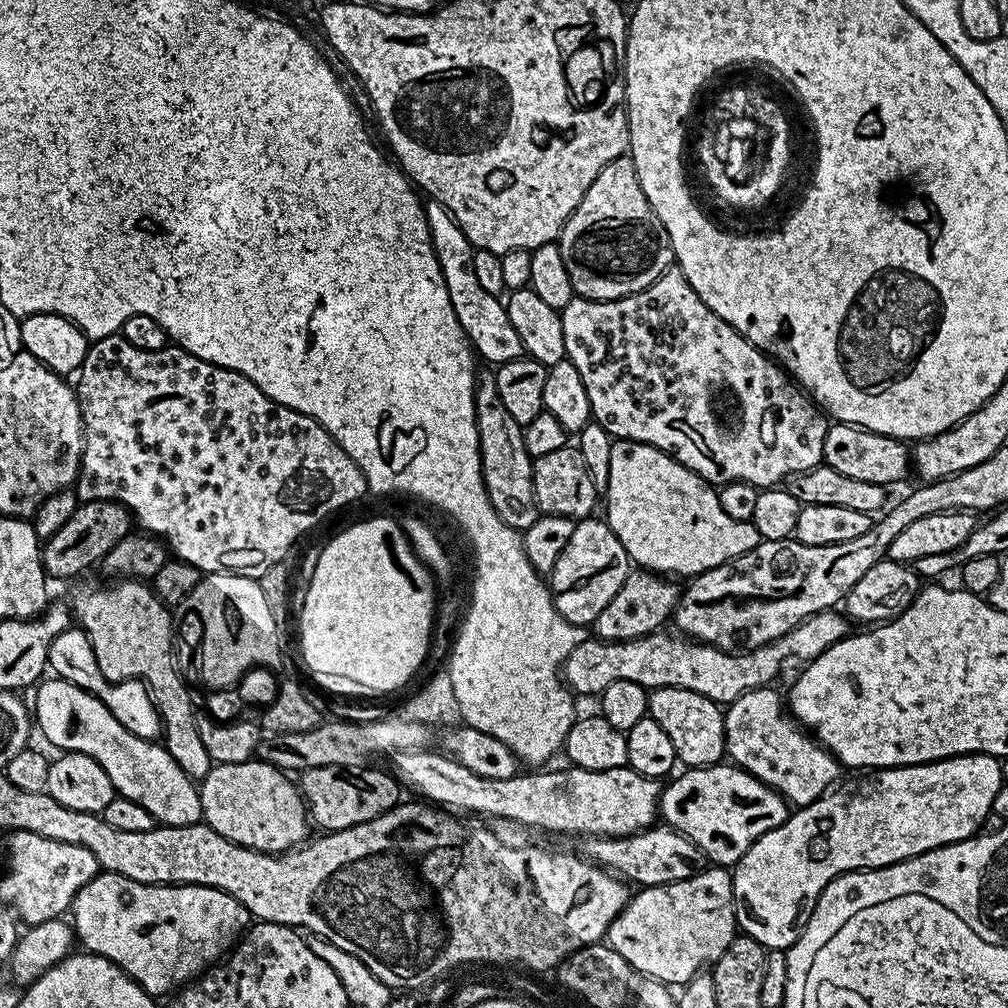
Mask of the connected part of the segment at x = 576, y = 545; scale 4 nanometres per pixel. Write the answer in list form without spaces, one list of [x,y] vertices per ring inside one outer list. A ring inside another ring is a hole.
[[[596,519],[576,520],[574,534],[570,534],[570,542],[566,542],[562,554],[558,554],[558,562],[554,562],[554,570],[550,573],[552,605],[566,622],[581,626],[591,626],[598,614],[610,606],[630,571],[628,551],[622,546],[618,534],[614,534],[607,519]]]

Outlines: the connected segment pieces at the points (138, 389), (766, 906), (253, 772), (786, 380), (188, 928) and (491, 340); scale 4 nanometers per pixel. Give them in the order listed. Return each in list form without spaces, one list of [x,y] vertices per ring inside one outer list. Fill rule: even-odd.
[[[123,334],[115,336],[101,336],[93,339],[88,346],[86,358],[80,363],[78,369],[78,377],[80,381],[75,381],[76,397],[80,399],[80,417],[84,423],[84,449],[82,450],[82,458],[80,459],[80,474],[76,477],[74,491],[81,501],[86,500],[113,500],[118,502],[124,508],[127,508],[133,521],[137,525],[140,524],[145,533],[151,534],[164,541],[169,553],[177,560],[185,560],[190,562],[190,566],[194,566],[202,574],[235,574],[238,576],[250,576],[259,578],[262,574],[266,574],[266,570],[270,570],[270,566],[281,563],[285,559],[284,555],[292,548],[292,543],[299,538],[303,532],[308,532],[315,526],[319,520],[327,518],[331,512],[336,512],[339,508],[344,508],[347,504],[352,504],[355,500],[360,500],[366,496],[368,492],[368,483],[364,481],[362,470],[354,462],[354,458],[350,458],[346,454],[346,450],[342,450],[342,446],[338,446],[338,442],[333,438],[327,430],[322,427],[314,418],[310,418],[306,414],[302,414],[293,408],[282,406],[278,402],[274,402],[266,394],[262,394],[262,390],[258,390],[258,386],[254,386],[254,382],[250,382],[250,378],[246,378],[242,374],[238,374],[229,368],[223,368],[217,364],[206,362],[202,358],[198,358],[194,354],[190,354],[184,348],[179,346],[169,346],[162,350],[138,350],[138,346],[130,346],[130,342],[126,342]]]
[[[973,752],[967,756],[948,756],[945,760],[931,760],[929,764],[906,764],[903,768],[882,768],[873,771],[865,780],[852,784],[849,788],[833,787],[814,802],[797,807],[774,830],[762,834],[748,847],[746,854],[736,861],[731,869],[732,874],[732,897],[736,899],[736,923],[739,931],[745,936],[754,938],[765,950],[787,950],[800,937],[801,931],[808,919],[812,917],[812,908],[816,900],[822,894],[822,890],[843,872],[858,872],[870,868],[885,868],[891,864],[897,864],[903,860],[914,858],[923,852],[929,852],[935,848],[941,848],[947,844],[953,844],[959,840],[967,840],[969,836],[975,836],[981,831],[986,814],[992,810],[994,794],[998,794],[1001,784],[1005,783],[1000,773],[1000,760],[994,756],[988,756],[984,752]]]
[[[253,758],[237,764],[216,764],[199,781],[203,823],[222,838],[256,852],[279,854],[303,845],[309,839],[310,817],[304,797],[281,769]]]
[[[678,266],[667,268],[666,271],[659,276],[650,286],[646,286],[646,290],[638,290],[629,296],[623,296],[617,300],[587,300],[584,296],[576,296],[569,304],[567,304],[560,313],[562,318],[562,338],[566,342],[565,357],[572,363],[574,370],[578,370],[578,375],[582,378],[582,386],[586,386],[586,398],[590,398],[590,410],[592,411],[592,420],[600,424],[616,440],[633,440],[634,442],[642,442],[654,446],[658,450],[662,450],[667,456],[673,456],[682,466],[689,468],[694,474],[698,474],[704,480],[708,481],[713,486],[728,484],[732,480],[738,482],[746,482],[753,484],[758,490],[770,488],[779,485],[781,482],[788,479],[789,476],[805,472],[811,468],[816,468],[819,464],[824,463],[824,447],[826,446],[826,434],[830,423],[829,417],[814,403],[811,396],[788,375],[787,371],[777,361],[769,358],[759,348],[754,347],[741,332],[734,330],[734,326],[730,326],[722,318],[718,318],[718,314],[714,314],[714,310],[710,310],[706,306],[706,302],[702,302],[702,298],[698,298],[698,294],[690,286],[690,282],[682,274],[682,270]]]
[[[101,871],[78,890],[70,909],[70,923],[75,939],[79,943],[81,940],[91,955],[105,956],[141,984],[149,996],[161,998],[175,993],[213,967],[248,931],[250,917],[238,898],[217,888],[201,884],[143,884],[126,878],[121,872]]]
[[[436,200],[427,201],[426,211],[430,238],[438,266],[442,270],[442,278],[446,282],[446,294],[450,294],[450,306],[454,306],[454,314],[468,336],[468,341],[472,343],[473,353],[481,361],[489,360],[492,363],[489,365],[492,366],[521,359],[525,355],[522,338],[518,338],[518,330],[510,326],[505,301],[500,296],[486,294],[486,290],[482,290],[474,275],[474,249],[466,234],[458,226],[456,219]]]

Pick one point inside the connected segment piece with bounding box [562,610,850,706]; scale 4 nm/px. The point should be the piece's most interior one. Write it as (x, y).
(658, 661)

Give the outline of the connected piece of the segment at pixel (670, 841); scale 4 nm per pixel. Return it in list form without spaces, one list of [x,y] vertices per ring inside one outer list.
[[[665,824],[644,829],[632,836],[593,836],[583,843],[583,855],[593,864],[599,864],[629,883],[636,882],[639,887],[686,881],[701,869],[706,858],[689,839]]]

